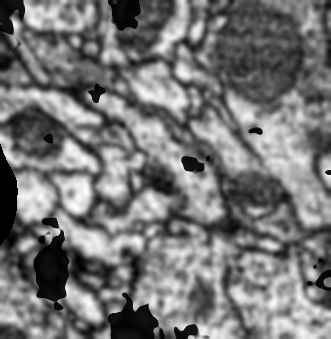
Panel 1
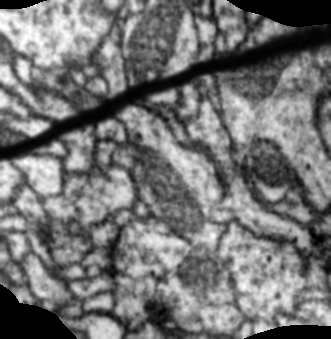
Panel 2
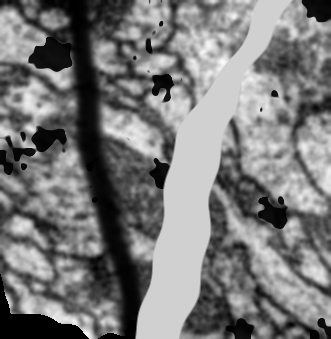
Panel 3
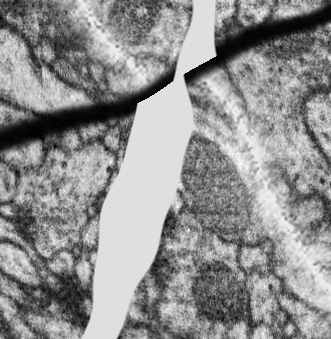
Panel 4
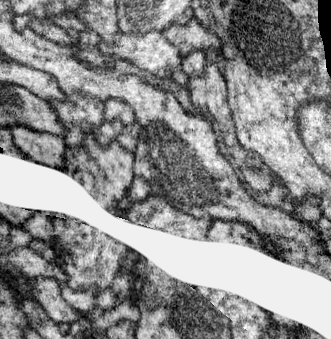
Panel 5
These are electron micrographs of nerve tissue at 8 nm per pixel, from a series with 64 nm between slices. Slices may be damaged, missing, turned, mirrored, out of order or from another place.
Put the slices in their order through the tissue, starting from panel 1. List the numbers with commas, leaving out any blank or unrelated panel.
1, 2, 5, 4, 3

